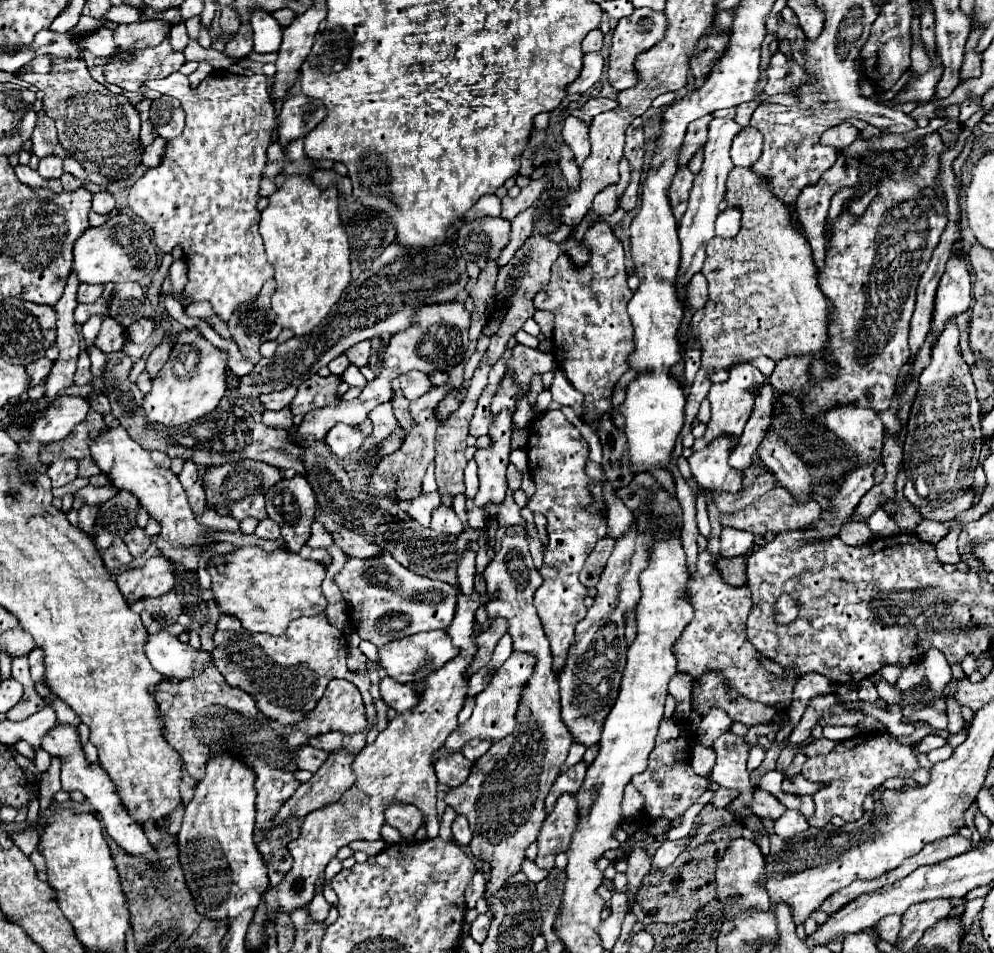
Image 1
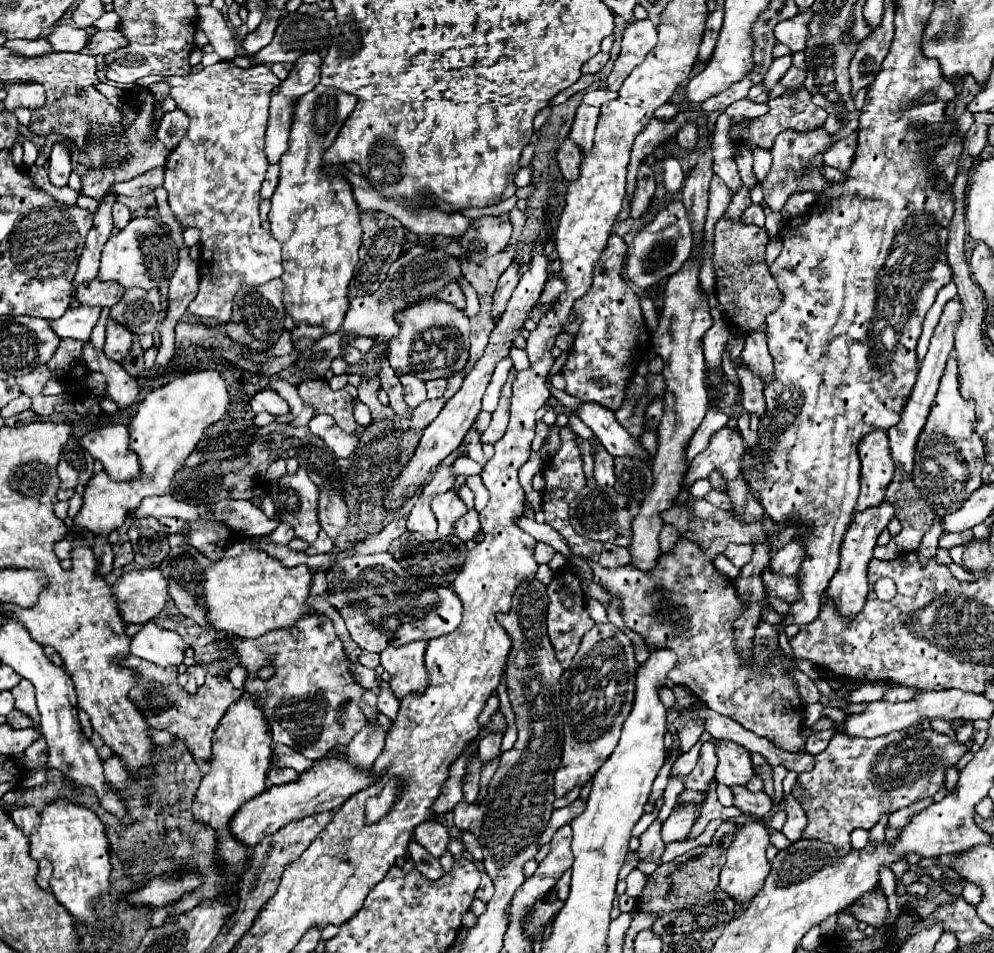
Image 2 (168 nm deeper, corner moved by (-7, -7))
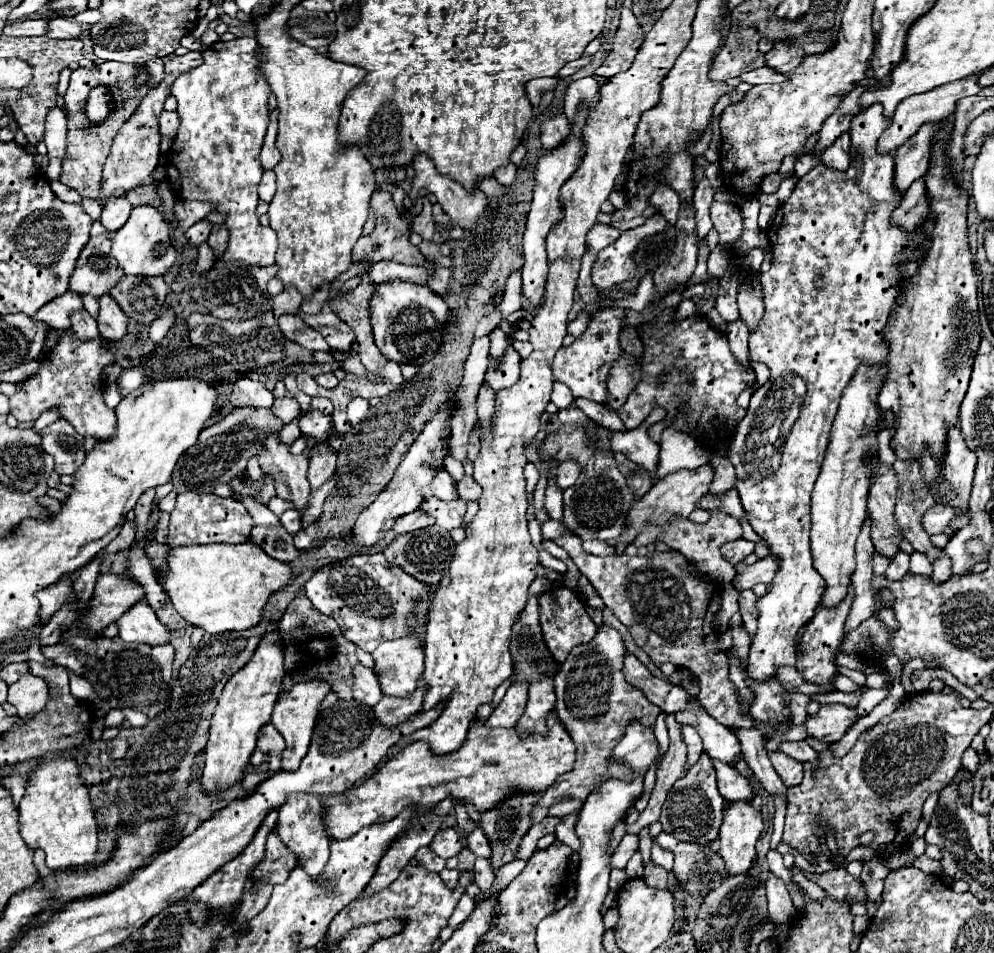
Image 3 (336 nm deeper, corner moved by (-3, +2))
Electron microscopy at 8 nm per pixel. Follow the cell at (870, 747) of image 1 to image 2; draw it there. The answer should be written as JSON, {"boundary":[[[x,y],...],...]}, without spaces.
{"boundary":[[[907,729],[901,733],[889,733],[885,737],[861,739],[861,737],[845,737],[843,733],[835,733],[831,737],[829,747],[815,755],[815,767],[809,773],[801,773],[797,783],[803,789],[801,807],[807,815],[807,827],[801,839],[819,839],[835,847],[839,857],[845,857],[851,849],[851,831],[855,829],[871,829],[883,815],[891,815],[919,799],[933,797],[941,785],[945,783],[945,771],[955,767],[957,761],[971,749],[973,737],[969,743],[961,745],[957,739],[951,739],[935,729],[921,729],[915,735],[909,735]]]}

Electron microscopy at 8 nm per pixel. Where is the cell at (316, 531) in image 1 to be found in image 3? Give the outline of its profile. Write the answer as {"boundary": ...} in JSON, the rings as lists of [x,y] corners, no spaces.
{"boundary":[[[317,522],[313,524],[313,526],[309,526],[307,530],[301,530],[301,532],[297,532],[293,538],[295,538],[295,546],[299,548],[299,550],[307,550],[309,546],[311,546],[311,542],[313,542],[313,538],[315,538],[315,532],[319,530],[319,526],[317,526]]]}

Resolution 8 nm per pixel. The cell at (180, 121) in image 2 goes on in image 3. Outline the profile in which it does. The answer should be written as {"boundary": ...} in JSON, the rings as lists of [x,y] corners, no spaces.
{"boundary":[[[163,112],[159,118],[159,128],[165,138],[175,138],[177,128],[179,128],[179,116],[177,112]]]}

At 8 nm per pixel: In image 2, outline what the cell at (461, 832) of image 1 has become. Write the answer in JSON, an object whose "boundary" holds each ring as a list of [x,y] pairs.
{"boundary":[[[463,833],[463,843],[465,843],[465,849],[473,855],[475,861],[483,861],[483,853],[481,853],[481,845],[479,841],[473,837],[473,833]]]}

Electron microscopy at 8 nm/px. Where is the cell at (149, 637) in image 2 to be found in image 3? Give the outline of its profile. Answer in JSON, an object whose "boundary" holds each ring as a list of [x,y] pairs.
{"boundary":[[[143,600],[125,612],[117,624],[119,636],[125,642],[139,642],[149,646],[165,646],[171,642],[171,630],[159,622],[155,610]]]}

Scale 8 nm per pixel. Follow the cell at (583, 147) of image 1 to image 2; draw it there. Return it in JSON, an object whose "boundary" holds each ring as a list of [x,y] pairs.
{"boundary":[[[581,103],[577,107],[575,121],[569,131],[569,139],[573,139],[583,149],[583,153],[587,153],[593,147],[593,135],[595,135],[599,113],[601,113],[601,109],[593,107],[593,105]]]}

